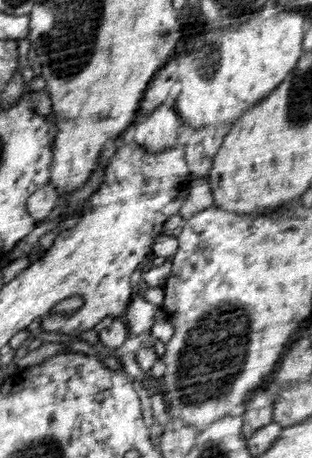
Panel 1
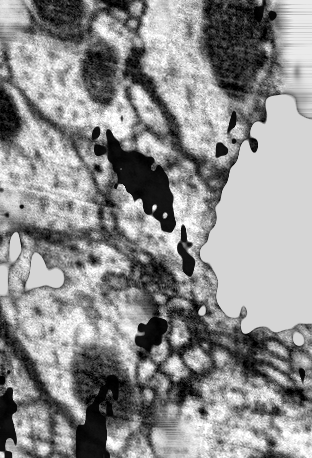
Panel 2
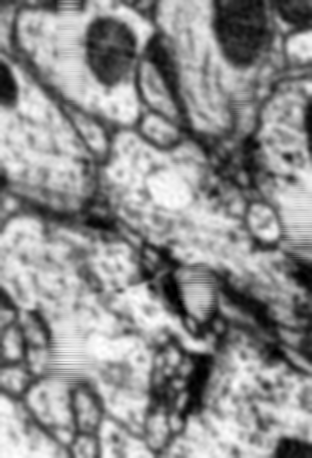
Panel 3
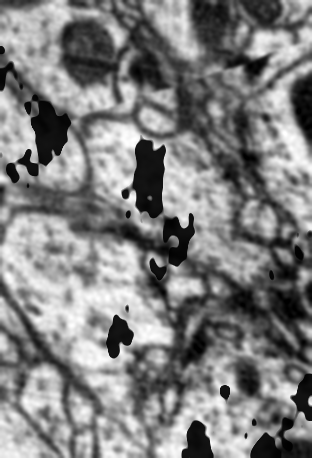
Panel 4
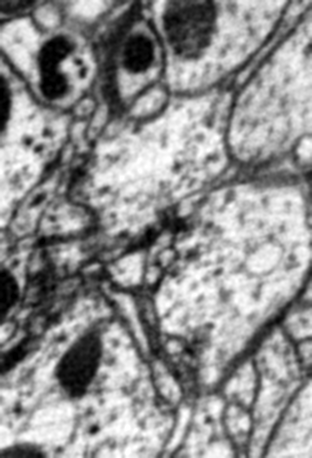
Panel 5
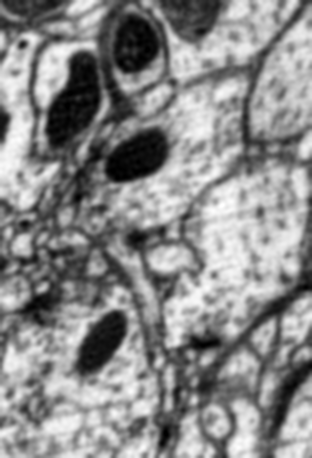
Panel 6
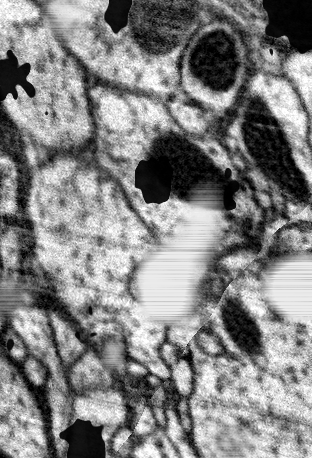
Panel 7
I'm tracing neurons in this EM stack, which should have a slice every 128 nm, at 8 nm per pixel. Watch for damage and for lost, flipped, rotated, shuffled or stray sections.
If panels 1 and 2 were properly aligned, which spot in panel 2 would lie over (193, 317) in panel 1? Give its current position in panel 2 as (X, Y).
(122, 351)

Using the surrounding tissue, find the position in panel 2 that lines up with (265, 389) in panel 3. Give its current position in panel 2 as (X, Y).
(246, 398)

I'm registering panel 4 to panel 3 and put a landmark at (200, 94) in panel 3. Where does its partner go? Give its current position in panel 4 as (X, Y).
(193, 93)

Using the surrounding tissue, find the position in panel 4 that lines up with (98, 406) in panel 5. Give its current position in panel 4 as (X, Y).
(226, 408)

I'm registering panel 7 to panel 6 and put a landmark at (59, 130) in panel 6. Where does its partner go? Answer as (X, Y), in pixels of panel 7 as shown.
(279, 158)

